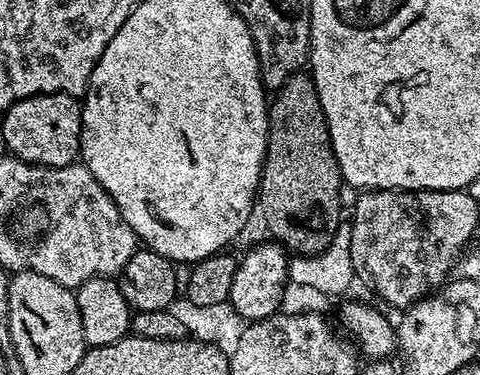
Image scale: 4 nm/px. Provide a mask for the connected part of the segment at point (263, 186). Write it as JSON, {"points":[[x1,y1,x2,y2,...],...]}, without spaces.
{"points":[[307,72,295,73,280,89,275,90,268,110,268,142,264,156,264,170,258,190,258,213,264,216,273,238,283,245,289,254,314,256,331,245,331,239,342,222,340,189,342,178,334,147,330,143,330,131,322,103,318,99,316,84]]}

